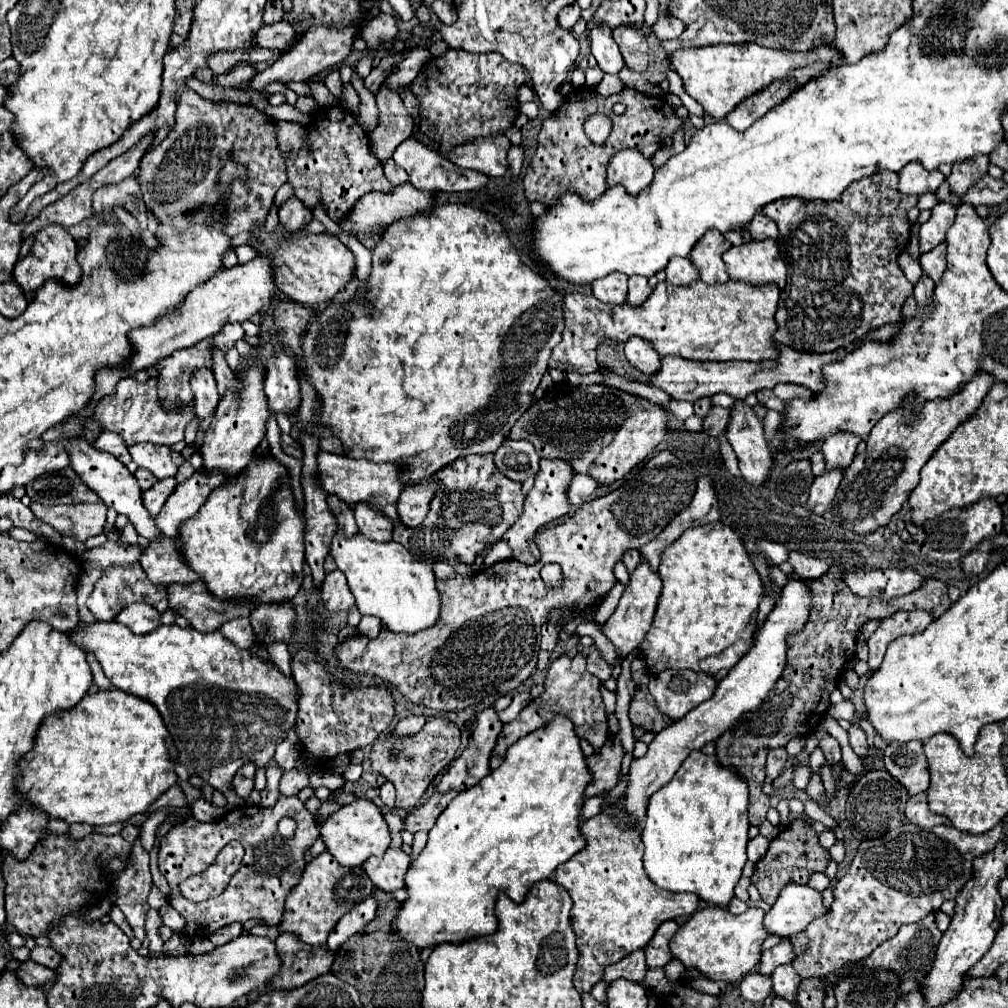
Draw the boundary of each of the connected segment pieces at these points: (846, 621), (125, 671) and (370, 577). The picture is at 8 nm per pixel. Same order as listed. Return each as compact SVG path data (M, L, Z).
M828 575L824 579L818 579L818 589L811 589L810 584L816 579L806 581L806 585L812 591L812 607L810 607L810 621L804 625L802 633L794 633L790 637L790 651L786 659L786 669L782 679L776 681L774 691L766 695L766 701L762 701L760 709L752 709L750 713L744 713L738 721L736 729L728 729L722 733L716 743L716 757L724 767L734 767L748 783L750 789L750 805L748 805L748 819L750 825L760 825L766 819L766 811L770 807L768 795L762 793L764 777L766 777L766 755L768 749L784 747L794 737L808 737L816 731L818 723L826 715L830 707L830 693L836 689L838 671L840 667L852 659L854 647L856 647L856 633L858 629L876 617L888 617L894 611L912 611L912 609L924 609L934 613L938 619L942 613L948 611L950 597L948 587L942 581L924 581L920 589L892 599L892 601L880 601L878 599L864 599L856 597L846 585L838 583L834 575Z
M96 621L94 625L76 629L70 639L84 651L94 651L114 687L146 699L158 709L178 749L178 761L186 765L190 777L196 775L220 791L228 799L230 809L242 805L242 799L232 791L232 777L236 771L246 763L254 763L256 769L266 767L276 747L286 739L288 729L294 727L298 713L298 683L294 677L284 675L270 659L260 659L252 655L250 649L236 647L220 631L198 633L192 627L160 625L150 633L134 635L116 621Z
M336 531L330 553L336 559L338 569L346 575L348 587L354 593L356 607L362 615L374 615L384 627L398 633L414 633L438 623L440 597L432 565L416 561L400 543L376 543L360 533L346 539L342 531Z

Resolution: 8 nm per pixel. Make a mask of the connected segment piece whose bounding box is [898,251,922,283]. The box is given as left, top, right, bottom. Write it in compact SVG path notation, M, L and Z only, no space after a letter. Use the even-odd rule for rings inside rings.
M904 251L904 253L898 257L898 263L900 263L900 267L902 267L902 271L904 271L904 275L908 277L910 283L916 283L916 281L920 279L920 275L922 275L922 267L918 265L918 261L912 259L910 253Z

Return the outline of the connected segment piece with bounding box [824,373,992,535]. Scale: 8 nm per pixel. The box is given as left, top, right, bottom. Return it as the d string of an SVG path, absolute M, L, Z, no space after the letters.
M980 373L974 377L974 381L970 381L960 393L952 395L950 399L928 401L922 407L918 421L904 413L884 415L874 425L866 441L868 447L864 453L864 461L854 459L844 471L842 485L838 487L834 503L830 509L826 509L824 517L842 525L844 529L854 531L856 535L868 535L874 533L878 527L888 525L892 515L902 509L908 493L918 485L920 469L928 463L940 443L944 443L954 433L954 429L978 409L990 387L992 377L988 373Z

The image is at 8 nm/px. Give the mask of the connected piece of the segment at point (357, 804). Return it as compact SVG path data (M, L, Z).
M354 799L352 803L340 807L336 813L332 813L322 823L320 837L326 845L326 849L330 849L330 855L336 857L336 861L344 867L358 867L370 855L382 857L384 851L390 847L390 831L382 817L382 811L368 799Z

